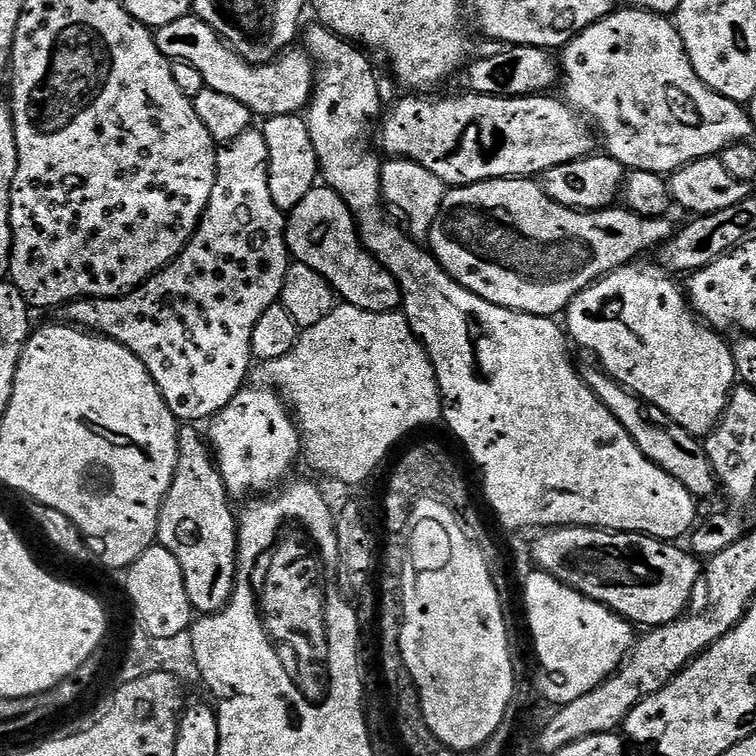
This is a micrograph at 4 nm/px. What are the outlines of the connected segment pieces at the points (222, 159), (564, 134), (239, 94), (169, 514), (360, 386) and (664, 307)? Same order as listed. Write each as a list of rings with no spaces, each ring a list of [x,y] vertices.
[[[249,130],[238,134],[229,144],[223,145],[216,153],[216,177],[214,178],[214,190],[210,194],[210,202],[206,206],[204,216],[188,241],[186,247],[169,262],[161,272],[156,272],[153,276],[148,277],[143,284],[139,284],[132,292],[127,292],[124,296],[113,296],[106,300],[72,300],[63,305],[63,319],[69,325],[79,326],[93,334],[99,334],[126,346],[130,354],[138,358],[146,366],[150,378],[158,386],[166,406],[176,415],[177,421],[180,422],[200,422],[196,420],[211,421],[212,417],[217,416],[233,398],[240,393],[241,388],[245,387],[248,376],[248,367],[254,364],[250,338],[254,334],[254,326],[258,326],[258,318],[270,310],[270,306],[279,301],[282,294],[284,279],[288,273],[290,257],[288,255],[288,243],[284,237],[286,227],[286,216],[282,209],[270,198],[270,182],[268,181],[268,151],[266,150],[266,138],[263,131]]]
[[[404,94],[392,108],[392,153],[422,165],[445,186],[461,188],[483,180],[540,178],[554,166],[593,155],[594,132],[589,121],[563,99],[538,96],[452,96],[449,100],[423,100],[420,94]]]
[[[195,14],[155,29],[154,35],[158,50],[166,59],[170,62],[181,60],[194,66],[194,70],[202,74],[206,88],[226,94],[226,98],[234,98],[234,102],[249,108],[253,117],[295,116],[307,109],[308,101],[312,98],[314,65],[303,50],[285,50],[269,64],[248,64],[221,40],[205,20]]]
[[[181,427],[176,476],[162,502],[156,538],[174,558],[178,558],[193,609],[200,614],[215,614],[228,604],[236,585],[238,516],[228,505],[230,497],[205,433],[196,428],[199,427]]]
[[[340,302],[318,326],[303,329],[296,345],[277,360],[263,365],[264,372],[286,397],[302,437],[302,456],[312,468],[344,484],[364,484],[388,451],[403,436],[442,416],[440,387],[428,351],[414,334],[403,311],[371,312]]]
[[[633,262],[625,264],[622,268],[616,268],[613,272],[606,276],[601,276],[591,284],[589,288],[583,288],[576,297],[568,304],[566,309],[566,317],[568,316],[568,324],[566,323],[566,332],[570,337],[571,343],[576,344],[580,348],[585,348],[588,352],[596,355],[595,363],[599,365],[603,371],[607,372],[612,379],[618,381],[623,388],[633,392],[635,396],[640,396],[648,404],[658,406],[658,410],[662,410],[671,418],[675,424],[682,426],[682,430],[686,430],[690,435],[697,438],[703,438],[720,423],[720,416],[726,410],[728,398],[732,395],[733,388],[738,383],[736,367],[734,366],[734,358],[732,350],[727,340],[715,328],[708,327],[703,320],[699,319],[695,312],[692,311],[688,298],[683,287],[680,288],[675,284],[673,277],[668,274],[661,274],[659,271],[647,272],[644,268],[639,268],[639,263]]]

